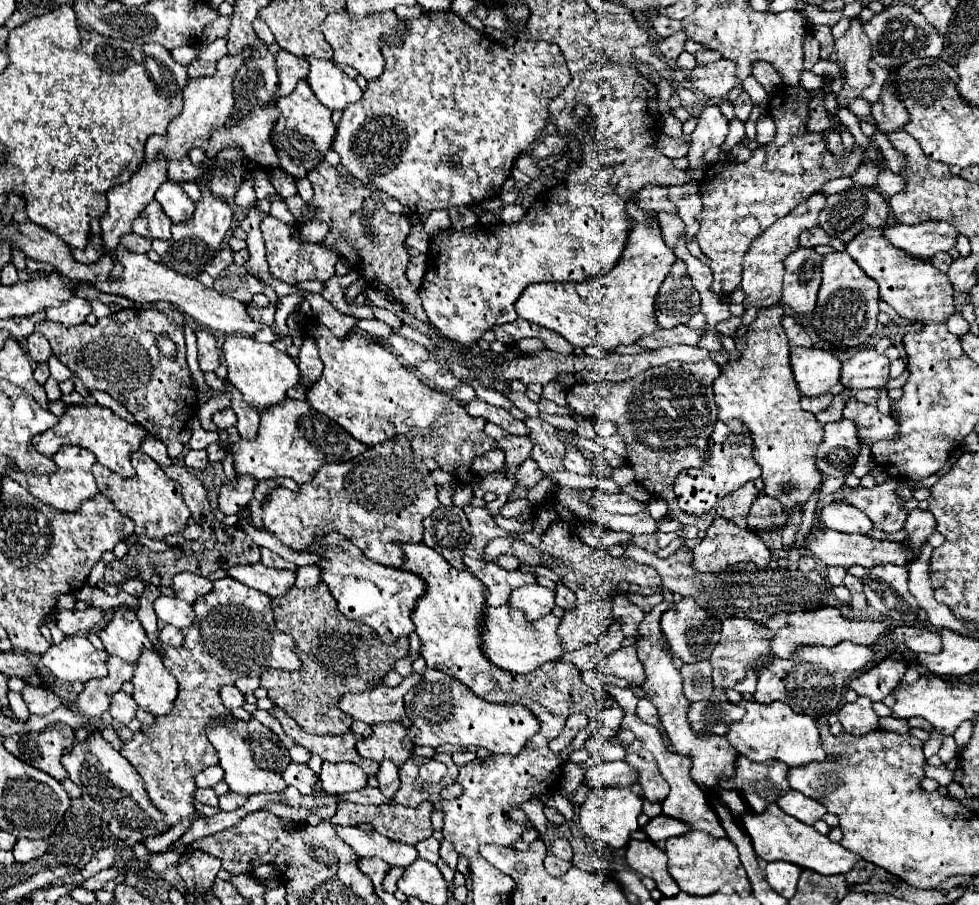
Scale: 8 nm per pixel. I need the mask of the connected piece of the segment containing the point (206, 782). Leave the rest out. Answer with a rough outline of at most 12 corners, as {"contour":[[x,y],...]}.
{"contour":[[219,765],[195,777],[195,787],[215,787],[223,779]]}

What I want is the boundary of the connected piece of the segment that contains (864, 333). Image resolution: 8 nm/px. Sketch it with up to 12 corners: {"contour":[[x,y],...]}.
{"contour":[[847,255],[823,259],[817,337],[863,345],[877,327],[877,283]]}

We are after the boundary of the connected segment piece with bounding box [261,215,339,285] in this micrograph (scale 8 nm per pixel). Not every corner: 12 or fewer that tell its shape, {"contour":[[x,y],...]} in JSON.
{"contour":[[261,221],[271,275],[289,285],[331,279],[339,255],[295,241],[297,223]]}

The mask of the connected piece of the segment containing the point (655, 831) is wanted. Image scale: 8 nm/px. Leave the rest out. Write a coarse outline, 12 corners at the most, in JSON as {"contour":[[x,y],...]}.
{"contour":[[657,815],[643,827],[649,841],[687,833],[677,819]]}

